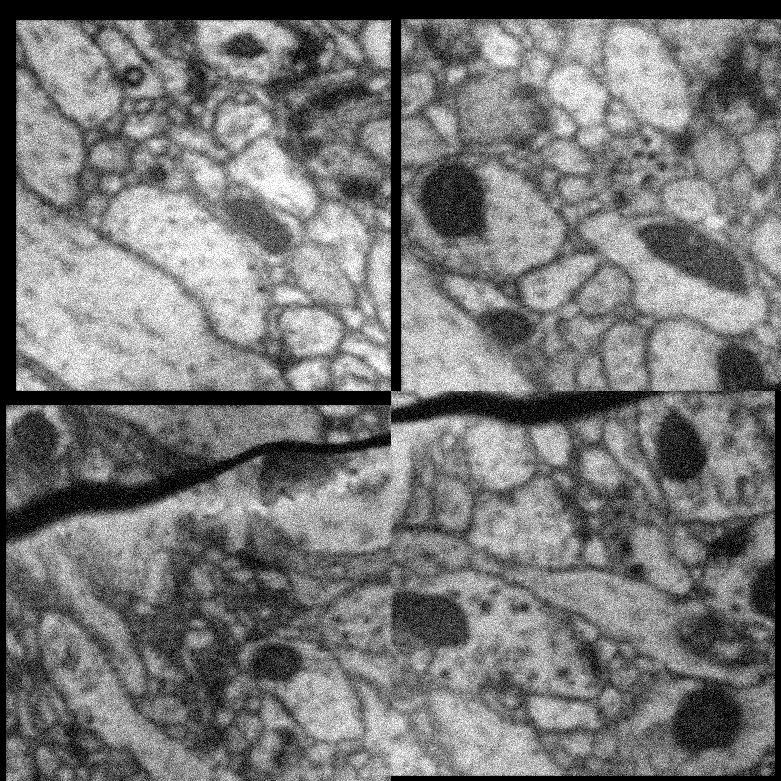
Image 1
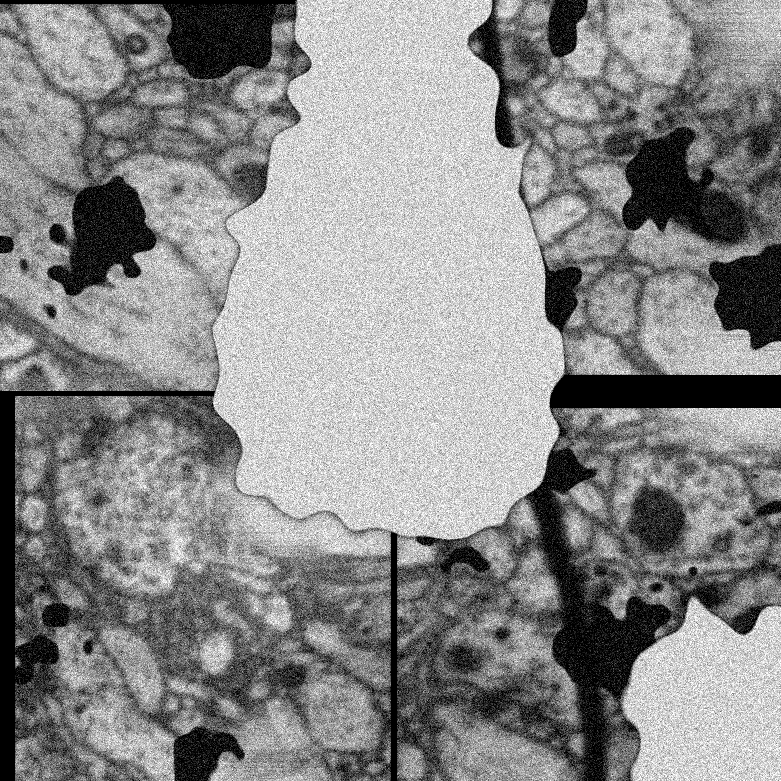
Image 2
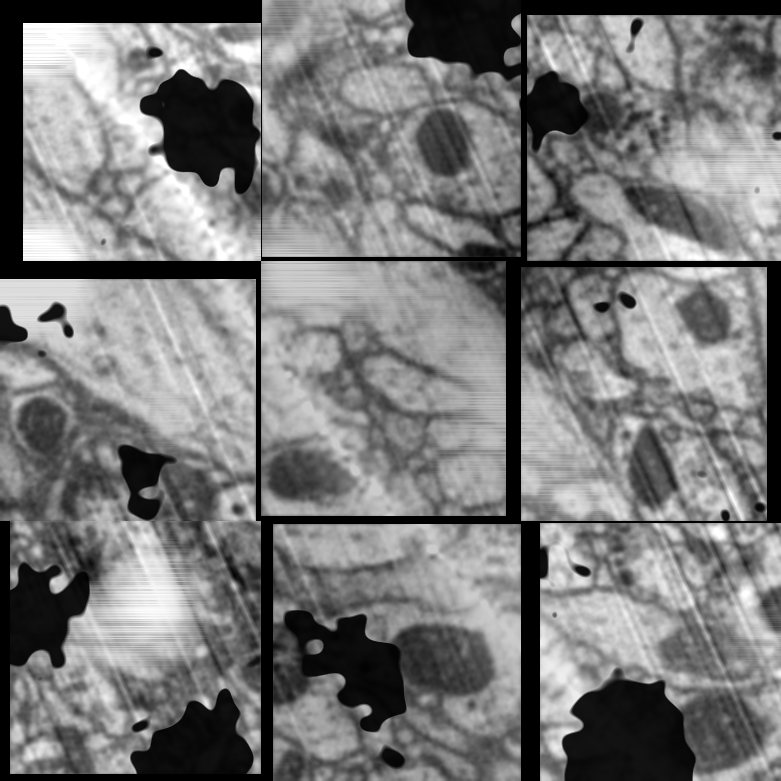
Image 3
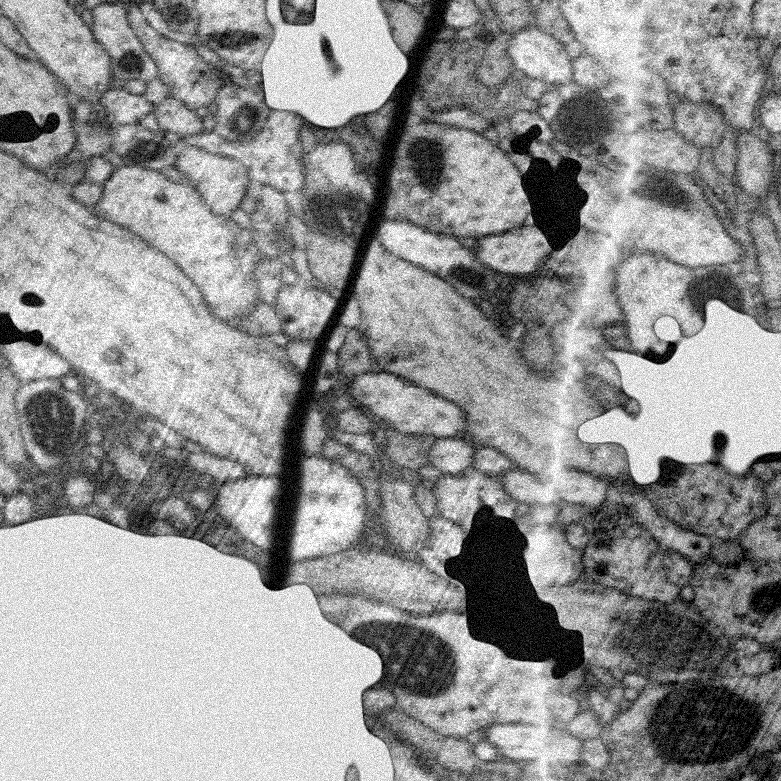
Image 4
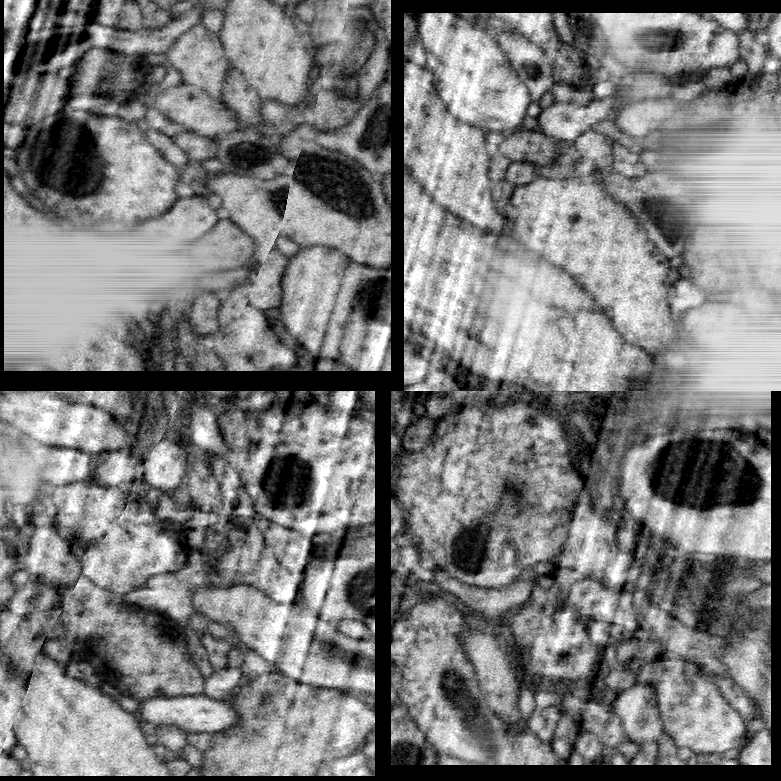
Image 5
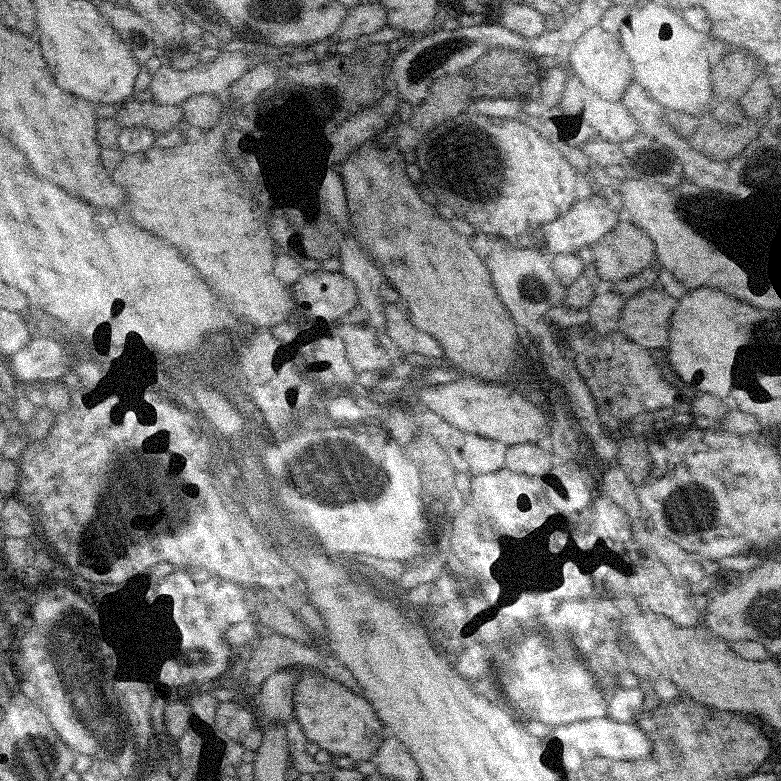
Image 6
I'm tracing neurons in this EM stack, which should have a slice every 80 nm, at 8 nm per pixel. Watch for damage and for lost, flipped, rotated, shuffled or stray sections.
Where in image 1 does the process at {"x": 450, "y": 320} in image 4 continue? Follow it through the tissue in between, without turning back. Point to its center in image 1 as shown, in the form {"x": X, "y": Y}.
{"x": 445, "y": 366}

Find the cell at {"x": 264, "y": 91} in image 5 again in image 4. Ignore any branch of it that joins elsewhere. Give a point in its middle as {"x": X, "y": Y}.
{"x": 614, "y": 33}

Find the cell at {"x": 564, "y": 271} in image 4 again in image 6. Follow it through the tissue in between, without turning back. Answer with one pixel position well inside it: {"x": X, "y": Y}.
{"x": 627, "y": 251}

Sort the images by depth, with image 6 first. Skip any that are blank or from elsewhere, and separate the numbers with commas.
6, 5, 2, 1, 3, 4

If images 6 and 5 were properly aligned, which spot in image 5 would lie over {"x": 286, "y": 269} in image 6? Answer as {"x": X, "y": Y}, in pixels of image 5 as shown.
{"x": 682, "y": 299}

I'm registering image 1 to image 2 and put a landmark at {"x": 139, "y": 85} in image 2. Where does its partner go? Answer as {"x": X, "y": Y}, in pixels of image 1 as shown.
{"x": 140, "y": 115}

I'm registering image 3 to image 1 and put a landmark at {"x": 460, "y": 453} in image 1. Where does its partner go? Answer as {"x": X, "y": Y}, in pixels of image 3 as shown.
{"x": 434, "y": 474}

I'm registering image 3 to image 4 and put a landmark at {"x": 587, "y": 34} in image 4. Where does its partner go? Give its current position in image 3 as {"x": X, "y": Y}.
{"x": 604, "y": 31}

